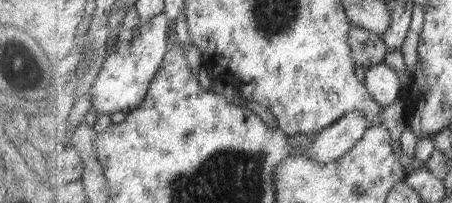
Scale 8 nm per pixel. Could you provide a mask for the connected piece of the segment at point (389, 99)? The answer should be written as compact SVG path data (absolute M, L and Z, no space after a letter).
M385 62L366 69L365 84L375 102L379 102L383 107L393 105L402 98L401 77Z

